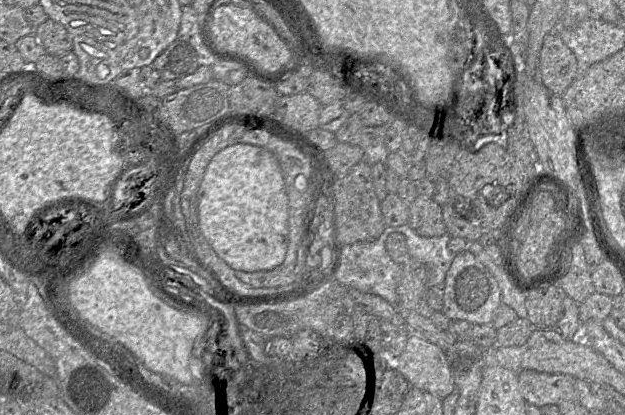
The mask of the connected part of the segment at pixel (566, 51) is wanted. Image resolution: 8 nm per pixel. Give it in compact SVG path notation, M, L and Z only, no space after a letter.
M557 31L548 34L540 53L542 84L553 94L562 96L577 77L577 60Z

